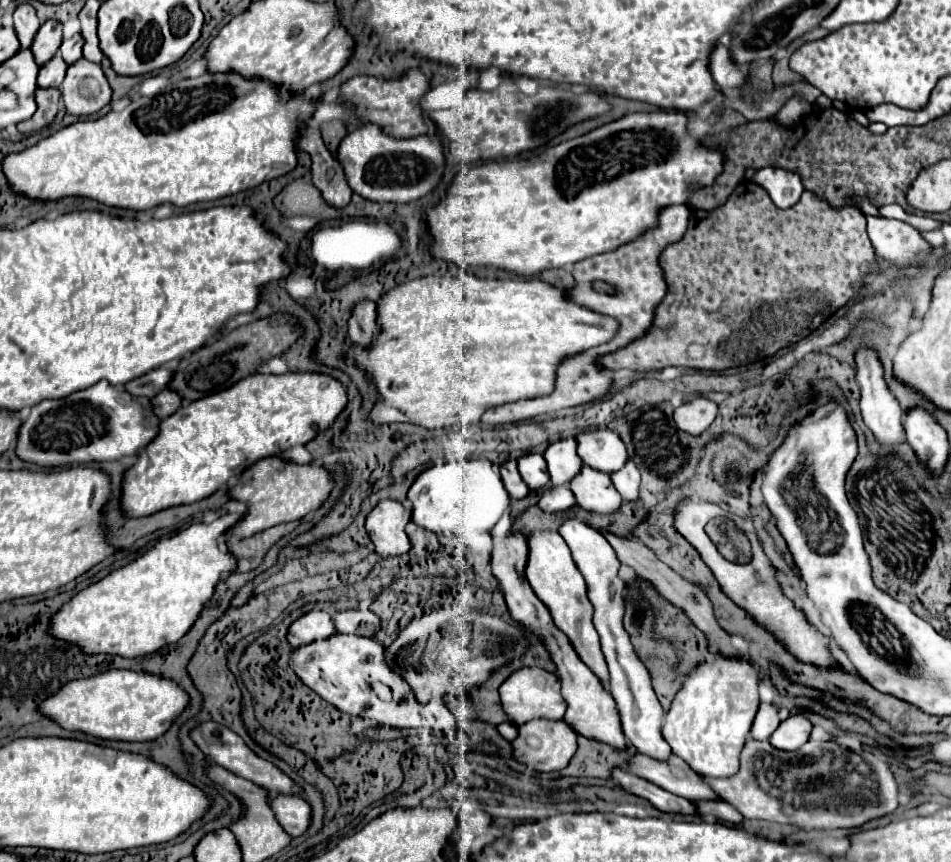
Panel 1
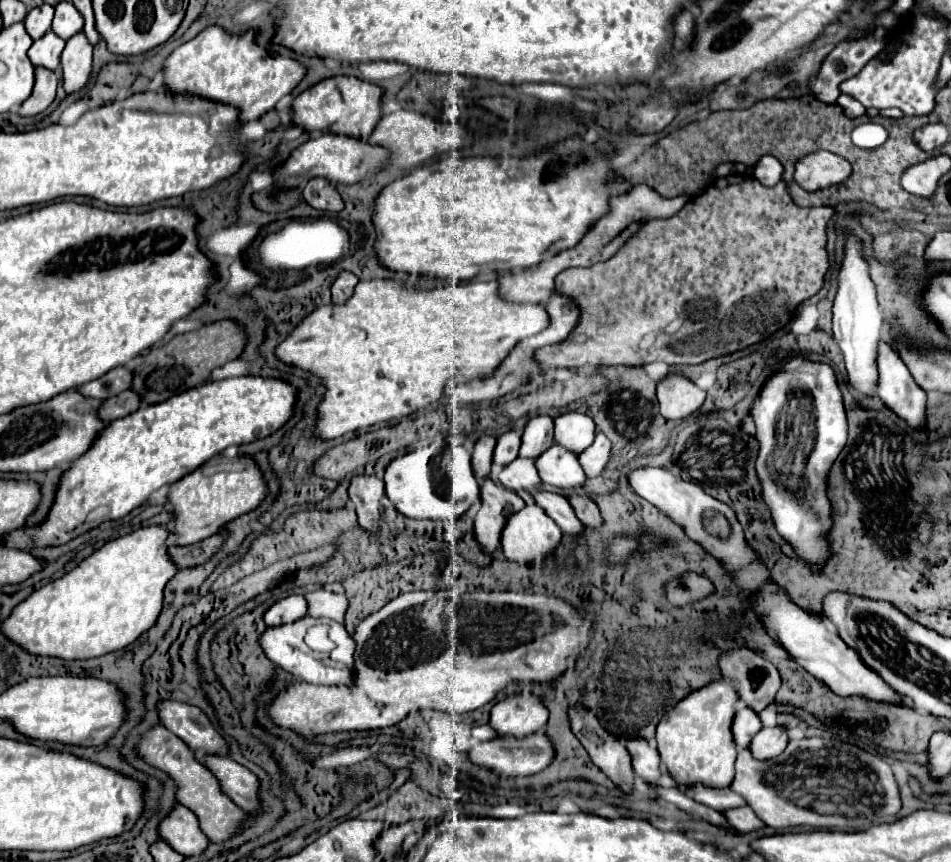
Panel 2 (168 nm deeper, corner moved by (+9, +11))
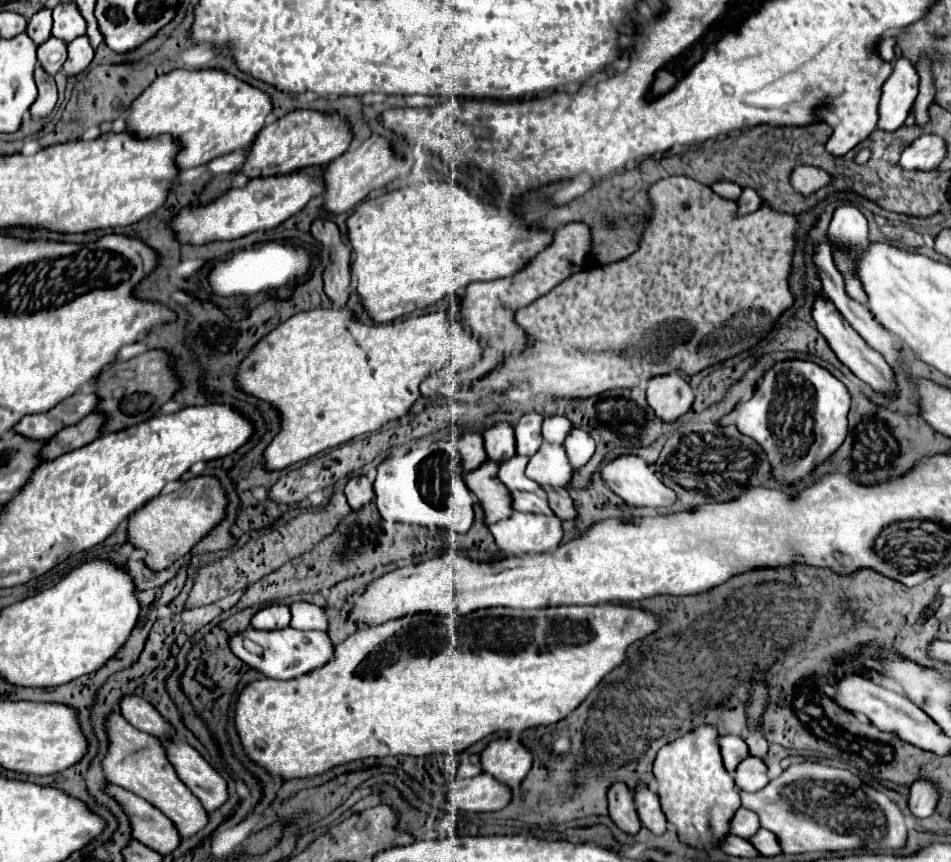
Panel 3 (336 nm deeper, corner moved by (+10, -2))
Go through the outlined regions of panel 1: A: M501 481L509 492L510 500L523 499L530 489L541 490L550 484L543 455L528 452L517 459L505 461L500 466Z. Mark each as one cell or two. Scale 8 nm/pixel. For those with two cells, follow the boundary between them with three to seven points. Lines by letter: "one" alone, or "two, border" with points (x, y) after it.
A: two, border (517, 459), (516, 468), (518, 474), (529, 490)

